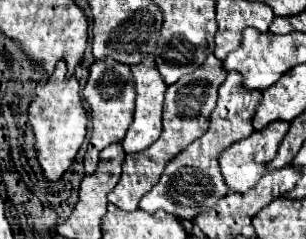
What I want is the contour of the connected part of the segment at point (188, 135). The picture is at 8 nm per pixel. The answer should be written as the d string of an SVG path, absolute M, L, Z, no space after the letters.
M210 55L200 69L194 73L180 77L178 83L170 85L166 89L166 99L164 99L164 129L158 141L154 141L146 151L130 153L126 155L122 163L122 177L118 185L108 193L108 203L120 207L122 211L134 211L138 209L140 199L156 185L162 169L170 159L174 159L182 149L186 149L194 139L206 133L206 125L210 123L210 113L214 111L216 105L216 95L218 87L226 79L226 73L222 73L222 63Z

